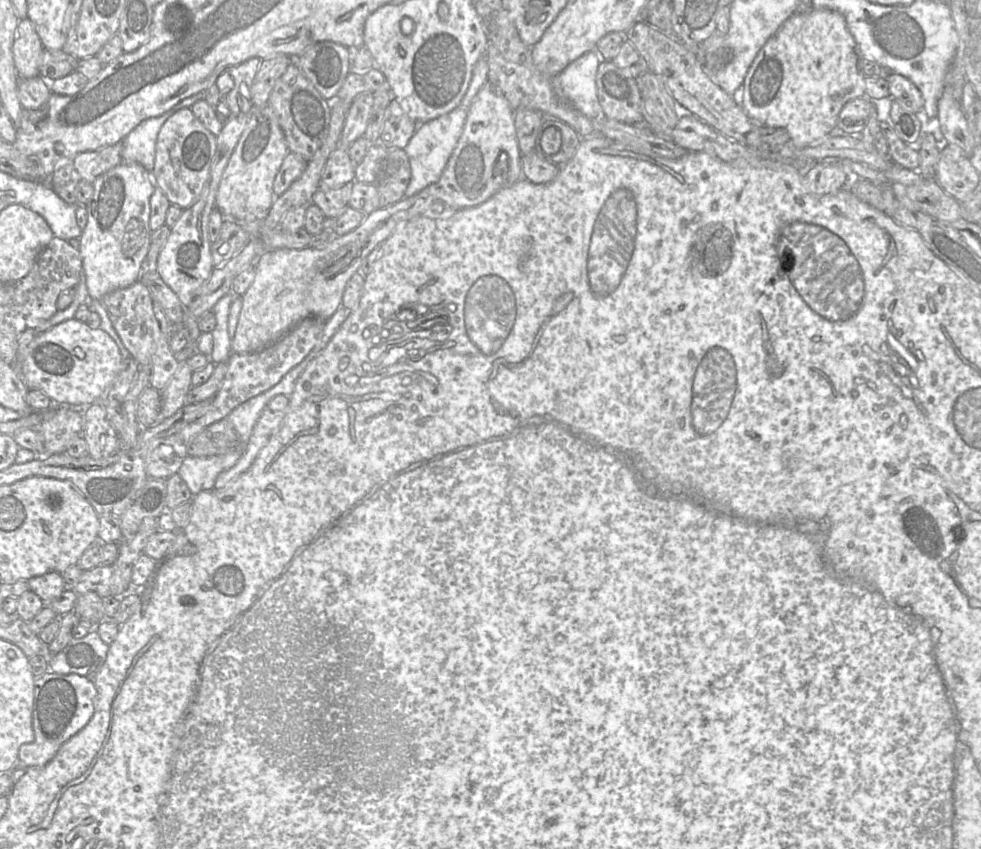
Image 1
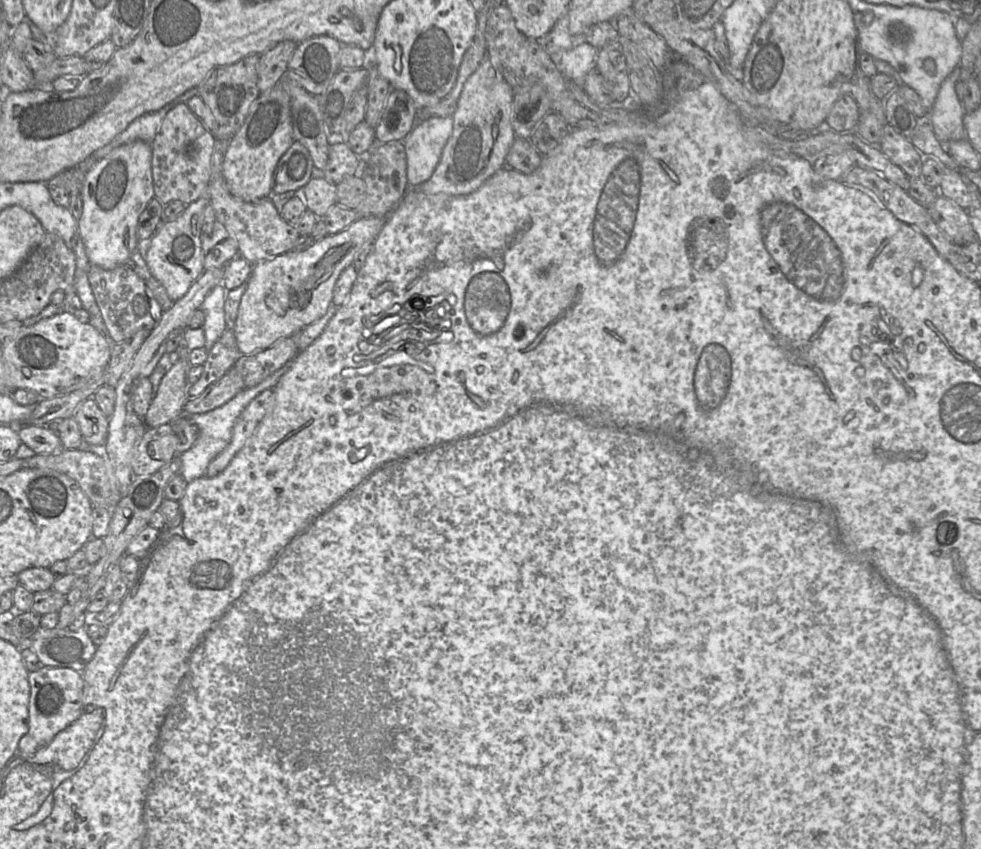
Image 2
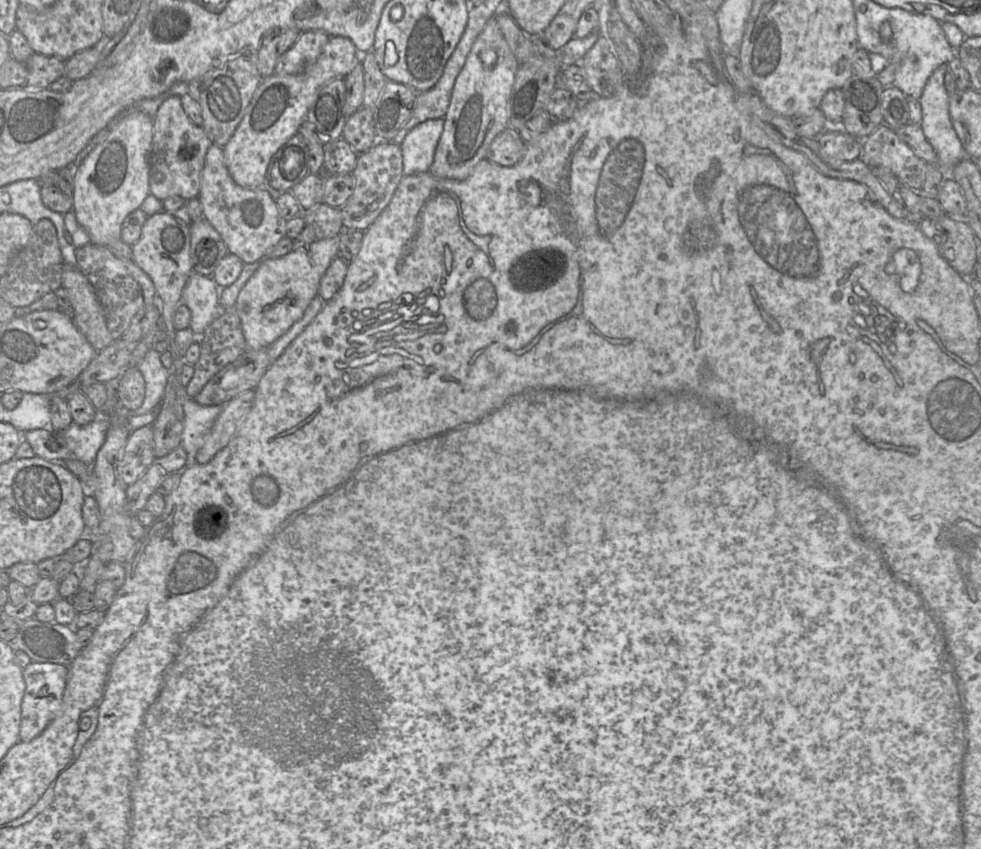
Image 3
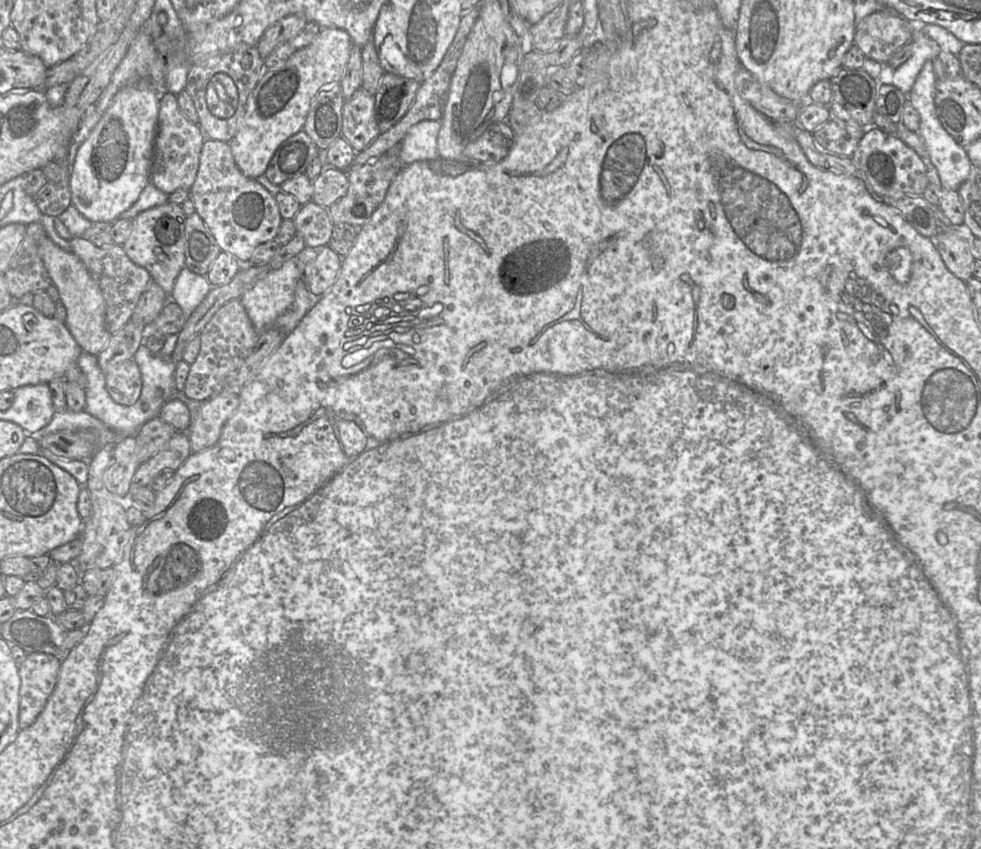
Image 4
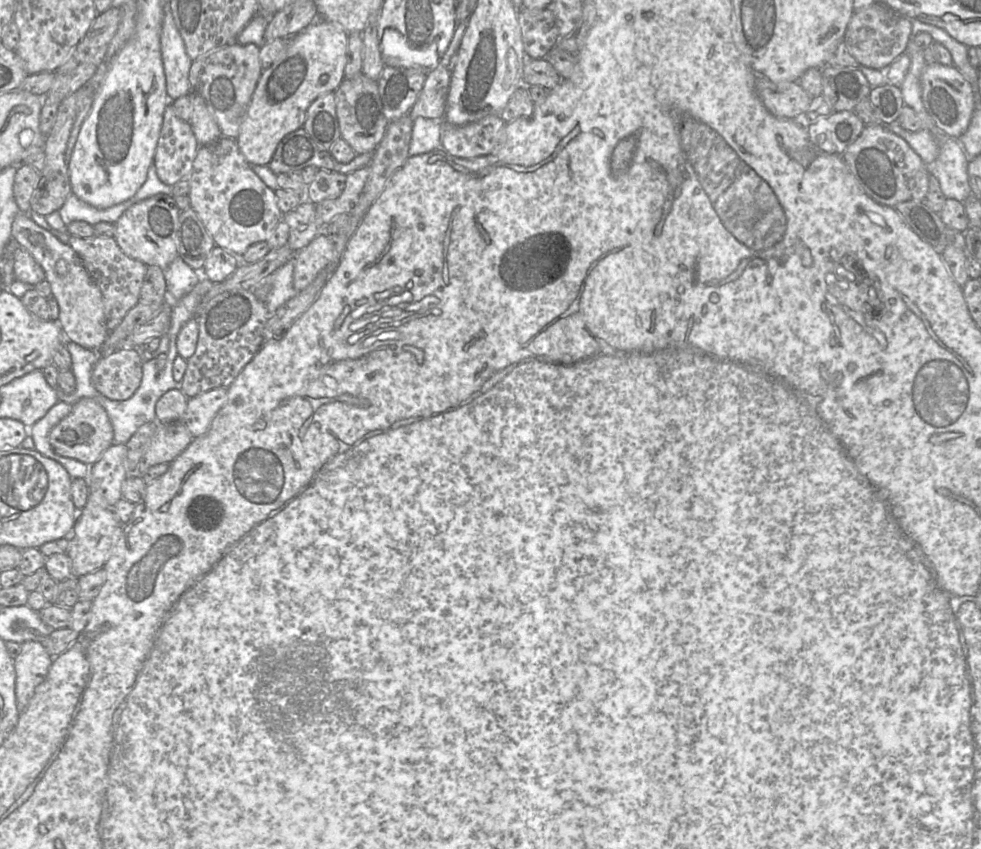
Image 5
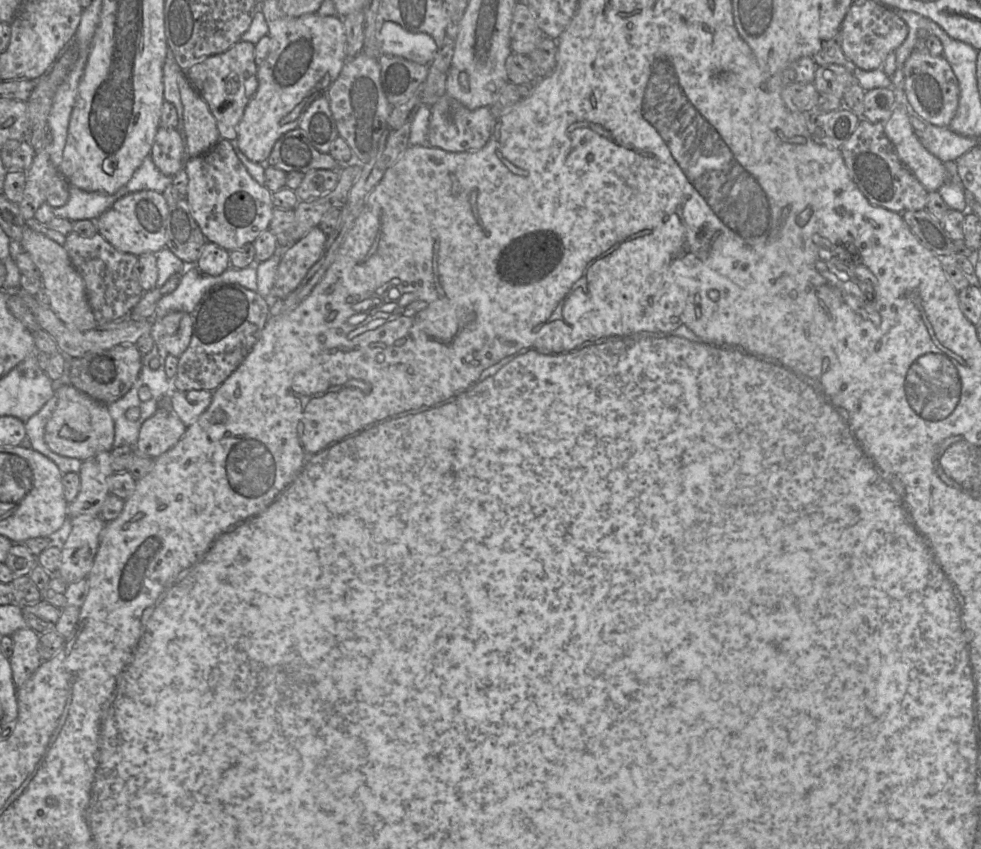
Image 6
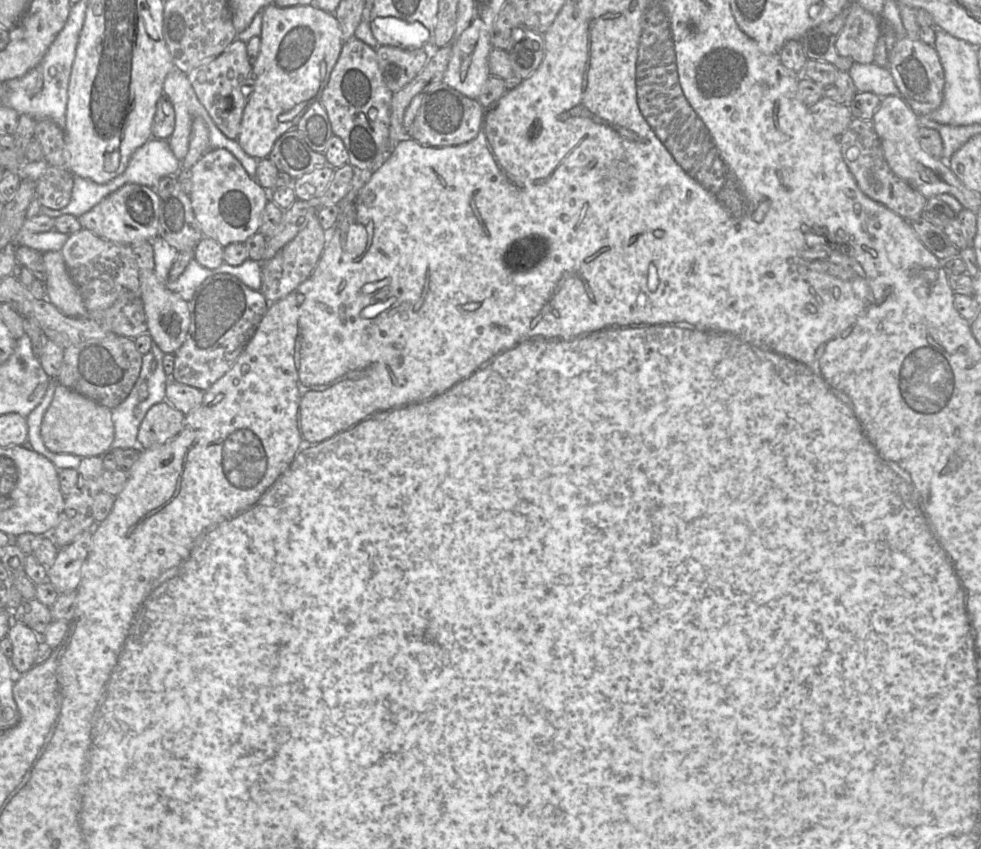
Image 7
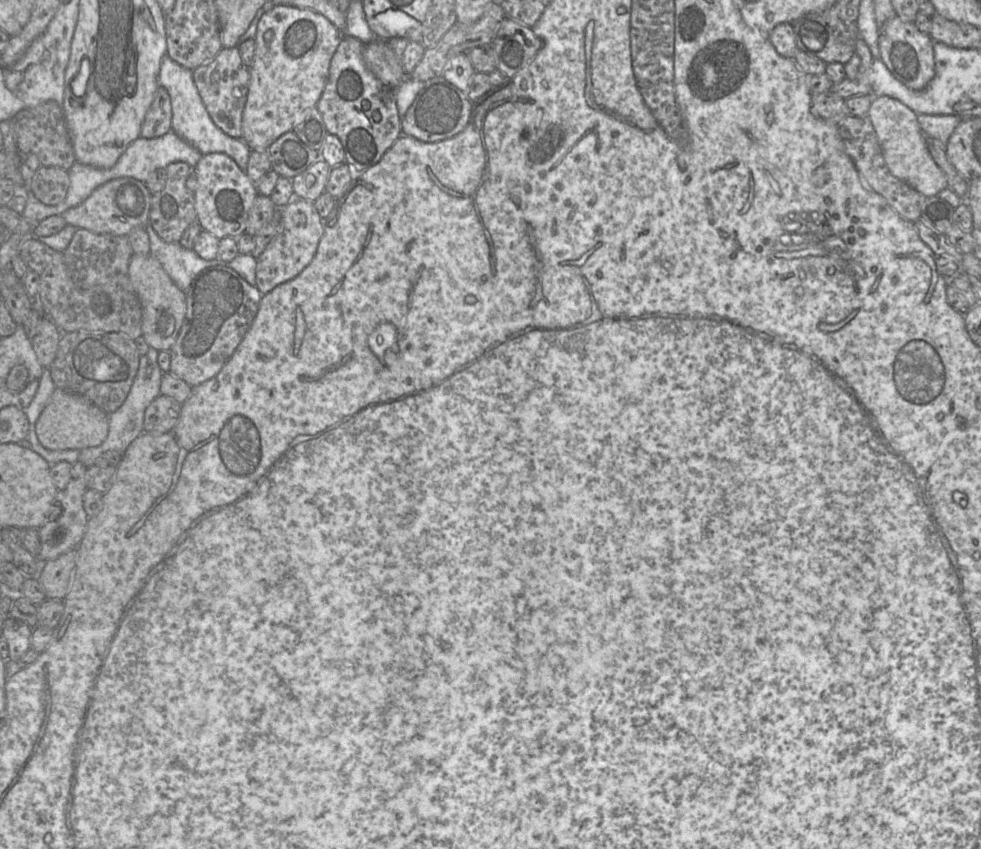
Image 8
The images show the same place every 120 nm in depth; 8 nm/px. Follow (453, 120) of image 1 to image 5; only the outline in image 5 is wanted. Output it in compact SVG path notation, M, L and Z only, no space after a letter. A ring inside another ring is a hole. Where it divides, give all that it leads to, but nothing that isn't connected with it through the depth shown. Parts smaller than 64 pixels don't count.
M418 117L413 120L409 155L418 156L441 148L442 119Z

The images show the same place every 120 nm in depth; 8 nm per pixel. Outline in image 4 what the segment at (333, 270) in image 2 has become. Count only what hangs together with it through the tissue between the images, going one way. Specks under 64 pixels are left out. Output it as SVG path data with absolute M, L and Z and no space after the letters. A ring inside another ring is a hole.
M292 257L243 293L240 301L259 333L273 327L276 319L292 305L300 280L303 280L303 264Z

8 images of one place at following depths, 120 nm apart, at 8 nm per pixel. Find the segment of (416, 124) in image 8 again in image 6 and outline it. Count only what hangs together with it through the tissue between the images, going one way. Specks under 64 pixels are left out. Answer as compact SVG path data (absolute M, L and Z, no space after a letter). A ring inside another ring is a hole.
M444 94L430 109L428 145L448 152L466 152L481 149L490 139L495 119L489 107L469 109L456 99Z

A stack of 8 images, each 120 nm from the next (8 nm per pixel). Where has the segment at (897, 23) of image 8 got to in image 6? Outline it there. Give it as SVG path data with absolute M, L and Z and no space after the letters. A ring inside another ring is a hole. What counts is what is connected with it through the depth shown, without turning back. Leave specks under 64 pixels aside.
M914 49L904 64L903 72L904 93L911 111L926 123L949 128L958 108L959 85L944 56L932 56Z

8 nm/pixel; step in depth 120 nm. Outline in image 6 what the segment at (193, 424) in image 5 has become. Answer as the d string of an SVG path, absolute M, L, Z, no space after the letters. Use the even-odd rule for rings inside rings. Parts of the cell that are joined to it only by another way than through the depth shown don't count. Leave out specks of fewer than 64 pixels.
M172 389L170 397L171 410L179 417L183 424L188 427L209 407L212 402L213 391L178 391Z

